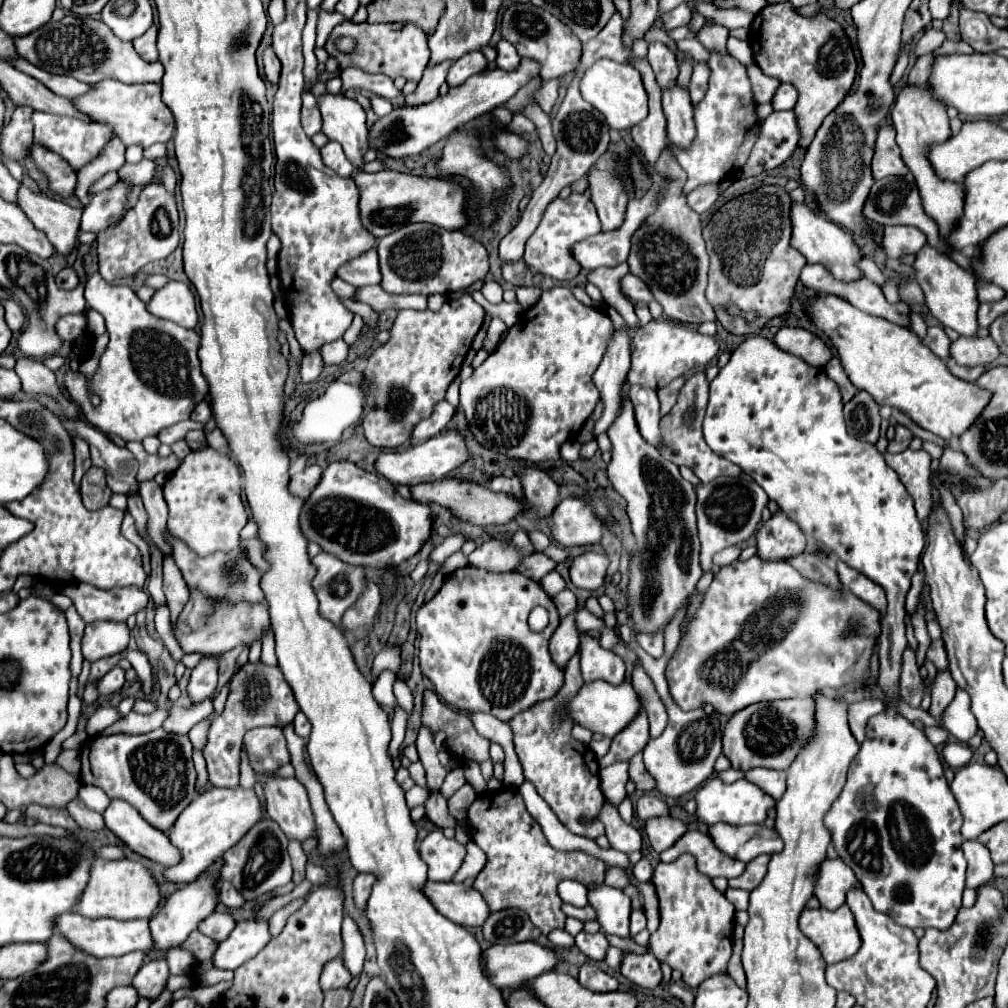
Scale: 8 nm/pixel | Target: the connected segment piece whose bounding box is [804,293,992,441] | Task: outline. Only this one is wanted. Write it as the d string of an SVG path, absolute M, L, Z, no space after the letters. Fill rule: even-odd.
M830 293L810 297L804 311L812 323L830 337L842 369L854 387L868 391L880 405L890 405L908 413L920 427L946 441L960 437L992 397L990 391L954 377L946 363L924 347L920 337L906 327L864 313Z

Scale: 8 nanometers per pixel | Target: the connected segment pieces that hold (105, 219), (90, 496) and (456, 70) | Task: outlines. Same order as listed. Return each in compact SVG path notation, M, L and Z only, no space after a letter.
M118 181L114 187L96 193L82 213L80 231L100 233L108 229L122 215L126 205L126 195L130 193L130 189L132 187L126 181Z
M90 467L86 471L86 475L82 477L80 493L82 493L82 501L84 501L86 509L96 511L96 509L106 507L108 501L110 501L110 497L112 497L112 491L106 485L106 473L104 473L104 469Z
M472 51L472 53L466 53L464 57L456 59L454 65L448 69L448 77L446 77L448 87L460 85L460 81L466 81L470 75L484 71L486 63L488 61L480 51Z

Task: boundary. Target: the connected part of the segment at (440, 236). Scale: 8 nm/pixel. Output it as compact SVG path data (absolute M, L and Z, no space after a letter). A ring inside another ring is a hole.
M410 223L386 235L378 243L382 289L388 293L448 295L482 281L488 273L488 253L484 245L462 231L448 231L430 223Z

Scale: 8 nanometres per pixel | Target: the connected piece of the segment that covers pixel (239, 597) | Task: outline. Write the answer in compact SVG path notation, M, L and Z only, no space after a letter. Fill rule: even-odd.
M168 533L168 541L172 541L172 555L174 555L176 565L180 567L188 587L198 587L212 599L230 597L232 601L250 601L250 603L264 601L264 593L258 585L262 573L248 563L248 559L244 557L244 553L240 549L234 549L232 553L212 553L210 557L196 557L196 553L192 553L192 549L188 549L188 545L184 545L180 539L170 537L170 533Z

